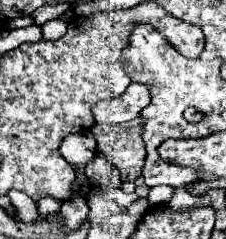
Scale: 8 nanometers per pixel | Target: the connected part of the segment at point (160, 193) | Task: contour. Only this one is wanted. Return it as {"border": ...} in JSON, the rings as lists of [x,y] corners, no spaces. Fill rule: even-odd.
{"border":[[[153,186],[153,188],[149,190],[149,204],[151,204],[151,206],[165,204],[165,202],[171,200],[173,192],[175,192],[175,188],[171,188],[171,186]]]}

